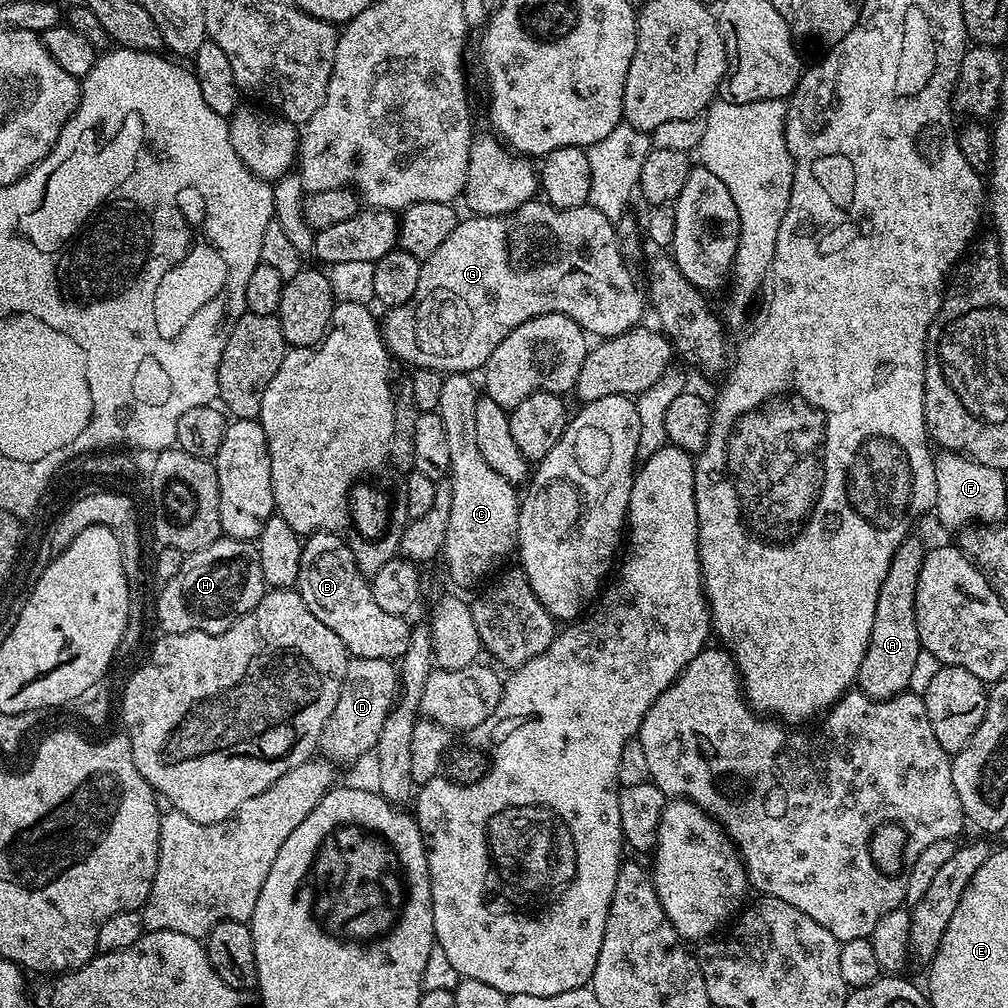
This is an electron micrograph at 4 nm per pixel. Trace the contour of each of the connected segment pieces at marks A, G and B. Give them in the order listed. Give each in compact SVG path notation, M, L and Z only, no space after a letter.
M915 538L901 542L882 582L882 590L878 590L874 630L870 630L870 642L856 675L859 691L865 692L872 700L889 700L908 691L910 673L914 671L918 654L922 650L916 621L916 587L925 551L925 545L920 545Z
M537 198L526 202L518 210L514 210L506 216L472 214L467 218L469 220L461 219L456 223L454 230L450 230L450 238L446 238L446 242L442 242L442 246L438 246L438 250L434 250L434 254L430 254L430 258L421 263L420 281L418 282L418 290L414 290L414 298L402 306L389 308L383 313L385 315L384 320L382 316L384 345L388 347L389 353L395 359L397 356L398 359L405 360L406 363L412 364L413 369L433 368L435 372L441 374L472 374L475 373L475 368L476 371L483 369L490 354L494 354L494 350L498 350L498 342L502 342L502 338L506 338L506 334L510 334L510 330L522 326L522 322L530 322L530 318L535 316L551 312L566 314L566 318L578 322L578 326L583 328L585 333L591 334L593 337L595 337L594 335L598 336L596 338L622 335L623 332L635 328L643 321L646 309L645 289L642 287L641 281L639 284L635 274L628 269L629 261L626 259L624 251L620 249L620 237L616 234L615 223L609 221L605 214L602 214L597 208L593 208L591 204L585 202L577 208L556 208L553 204Z
M314 532L303 541L303 546L294 588L302 602L306 602L310 614L342 638L349 657L399 661L410 646L413 625L407 624L409 621L403 616L386 614L374 602L369 577L361 574L347 539L340 532Z

